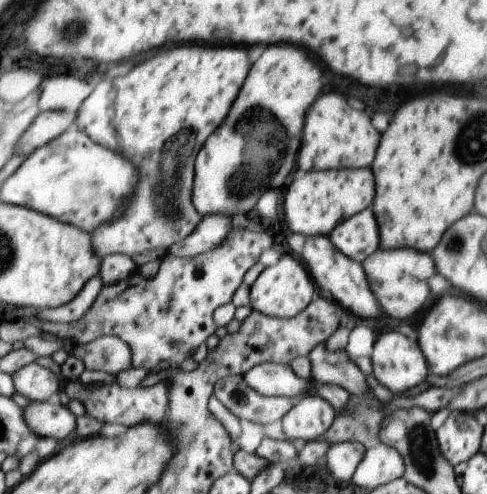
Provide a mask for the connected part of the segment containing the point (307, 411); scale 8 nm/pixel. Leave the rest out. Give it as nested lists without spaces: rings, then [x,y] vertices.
[[[303,396],[280,419],[287,440],[297,445],[323,437],[327,427],[334,423],[335,411],[320,396]]]

